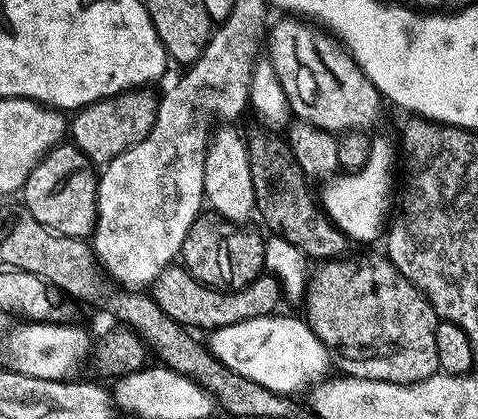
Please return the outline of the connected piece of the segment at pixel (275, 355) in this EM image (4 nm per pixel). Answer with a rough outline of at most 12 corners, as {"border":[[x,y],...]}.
{"border":[[263,316],[210,335],[239,377],[300,395],[333,356],[306,319]]}

